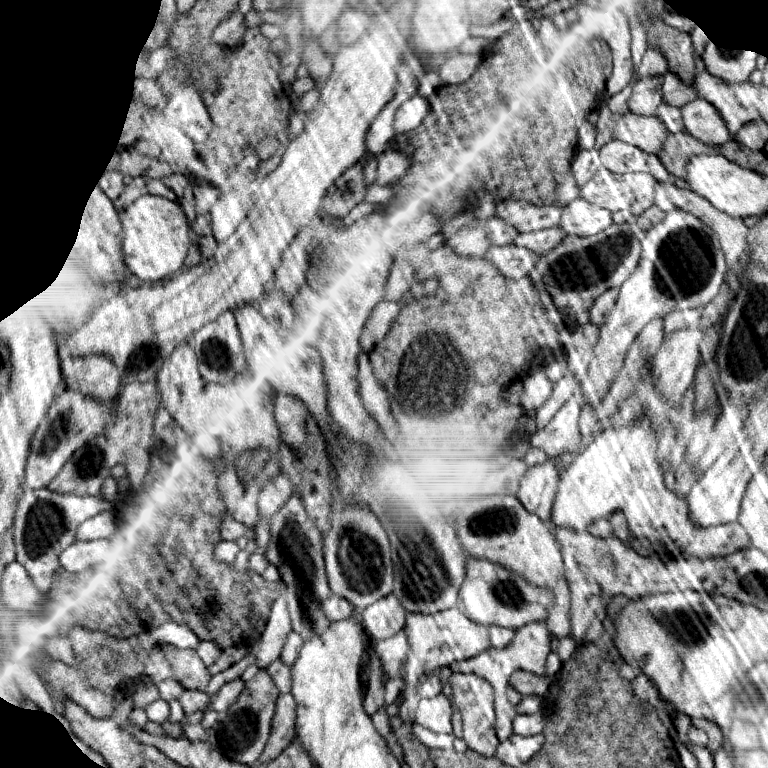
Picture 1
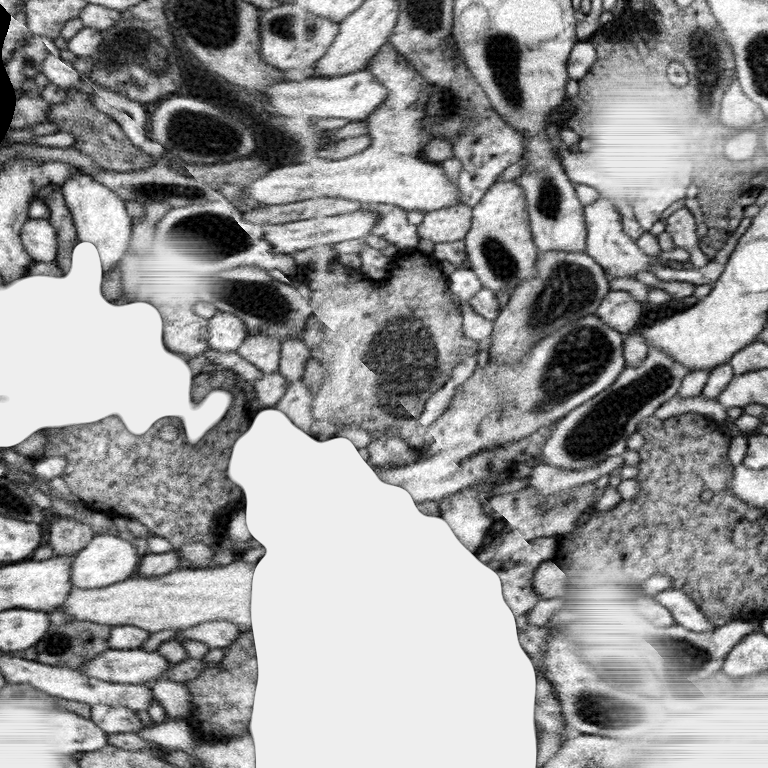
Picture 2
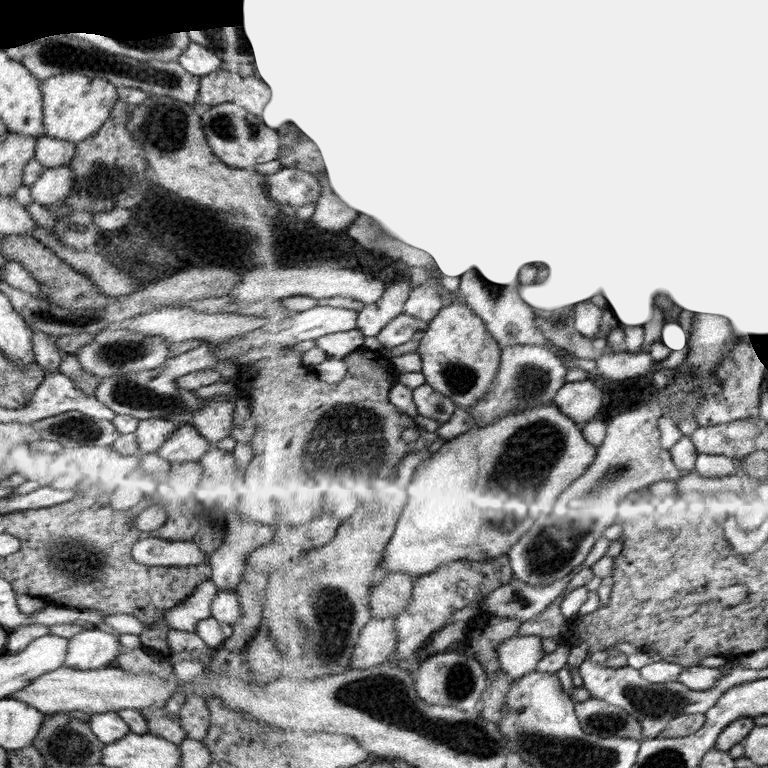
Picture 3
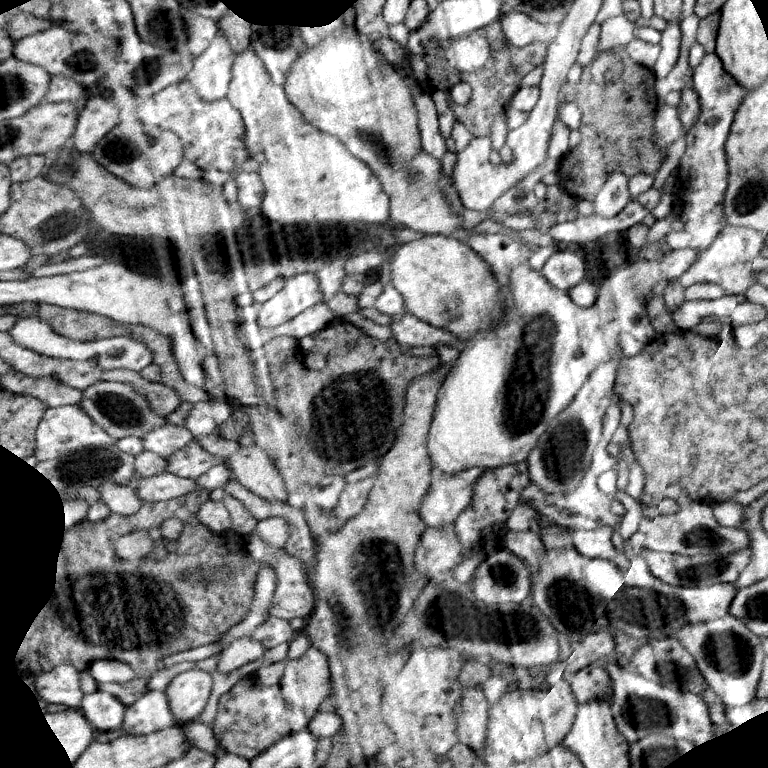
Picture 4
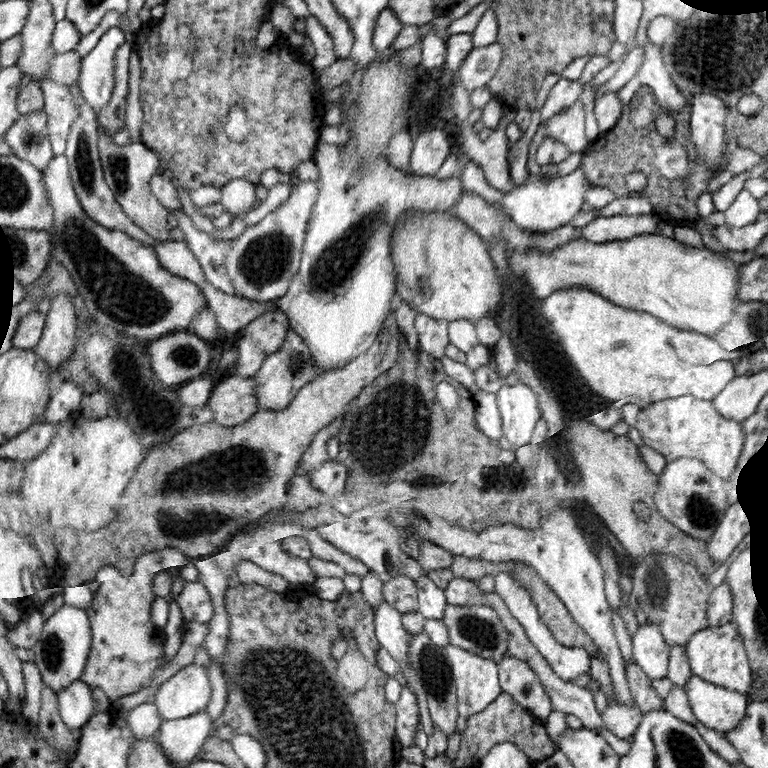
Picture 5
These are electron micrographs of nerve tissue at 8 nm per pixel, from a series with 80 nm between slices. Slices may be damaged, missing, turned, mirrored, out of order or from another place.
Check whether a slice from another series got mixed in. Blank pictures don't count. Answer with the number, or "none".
none

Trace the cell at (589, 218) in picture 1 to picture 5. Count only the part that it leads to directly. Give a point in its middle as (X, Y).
(432, 603)

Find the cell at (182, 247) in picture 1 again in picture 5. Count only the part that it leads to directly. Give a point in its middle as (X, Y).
(11, 391)

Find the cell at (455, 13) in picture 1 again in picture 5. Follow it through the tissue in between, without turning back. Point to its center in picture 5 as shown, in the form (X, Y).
(183, 695)

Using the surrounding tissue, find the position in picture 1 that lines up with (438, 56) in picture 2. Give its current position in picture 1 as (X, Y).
(711, 572)

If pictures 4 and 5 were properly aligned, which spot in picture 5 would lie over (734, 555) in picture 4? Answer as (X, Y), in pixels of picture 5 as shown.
(87, 139)

